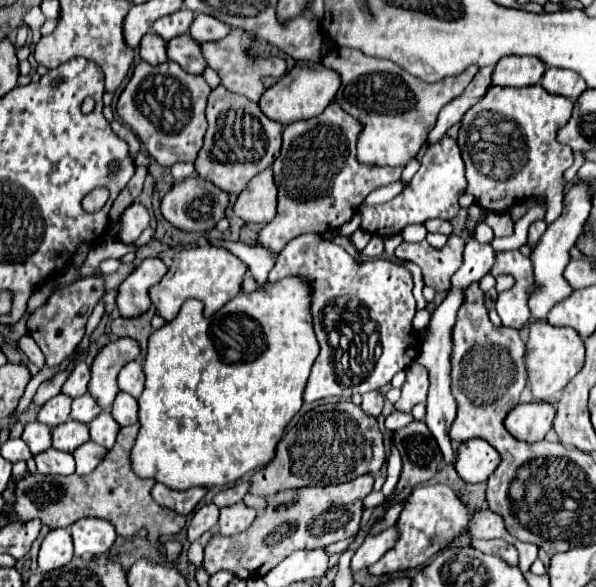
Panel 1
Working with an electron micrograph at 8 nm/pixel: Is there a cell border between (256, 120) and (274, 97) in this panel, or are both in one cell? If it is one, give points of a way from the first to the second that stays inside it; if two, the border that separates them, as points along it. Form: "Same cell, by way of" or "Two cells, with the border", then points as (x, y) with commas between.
Two cells, with the border (259, 103), (261, 112), (269, 120), (278, 122), (280, 127), (284, 127)

